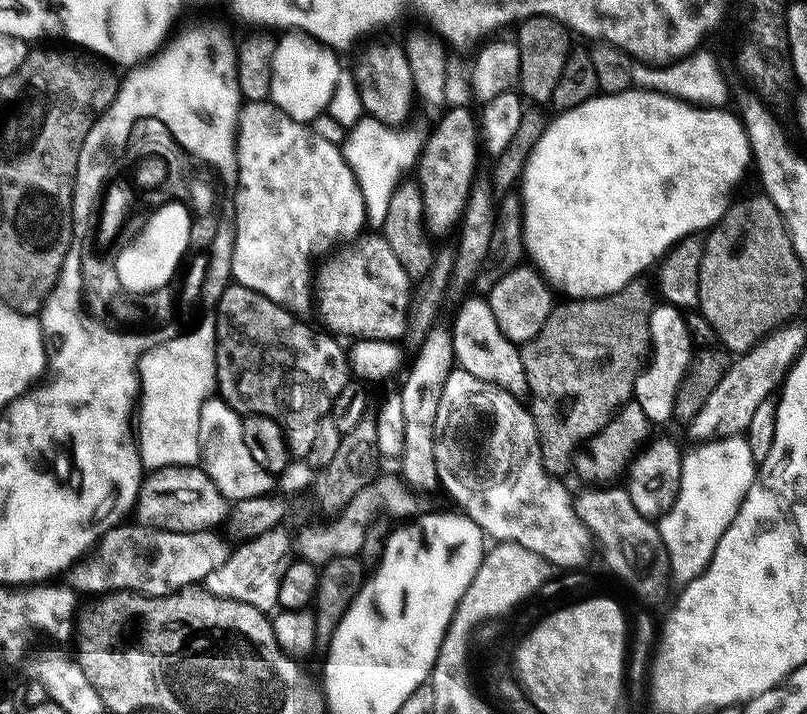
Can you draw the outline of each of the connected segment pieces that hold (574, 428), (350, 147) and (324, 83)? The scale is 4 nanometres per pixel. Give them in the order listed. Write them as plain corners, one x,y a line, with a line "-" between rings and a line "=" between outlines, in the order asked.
630,283
608,296
591,296
585,300
568,298
563,301
565,304
557,303
537,336
520,348
522,370
526,372
528,383
527,395
532,396
530,413
536,424
538,464
549,477
566,477
572,464
572,451
601,432
612,421
613,414
633,399
636,375
650,355
648,331
654,307
654,298
652,300
647,288
640,283
=
370,115
357,122
347,133
342,145
345,162
350,166
364,199
364,215
369,225
383,225
386,206
390,206
390,194
405,177
408,167
415,165
422,144
414,133
405,135
402,131
378,122
=
284,34
276,40
272,59
271,103
290,118
311,125
314,118
329,111
328,103
336,92
340,80
340,60
333,49
307,34

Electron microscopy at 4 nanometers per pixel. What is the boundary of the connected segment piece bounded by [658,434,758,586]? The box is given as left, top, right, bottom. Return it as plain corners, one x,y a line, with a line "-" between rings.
724,434
712,438
709,444
700,444
693,452
685,451
682,459
684,469
680,475
680,493
676,496
676,505
672,511
659,517
658,527
664,549
668,551
668,571
673,585
683,586
698,578
712,561
714,550
726,534
726,530
734,522
740,504
746,494
758,480
758,460
752,457
752,448
743,440
740,434

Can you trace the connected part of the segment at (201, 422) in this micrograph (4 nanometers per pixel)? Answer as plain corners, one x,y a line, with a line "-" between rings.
209,398
202,402
198,414
198,442
199,463
204,473
230,502
266,496
273,491
273,473
254,462
250,449
246,447
246,438
242,434
242,417
225,400

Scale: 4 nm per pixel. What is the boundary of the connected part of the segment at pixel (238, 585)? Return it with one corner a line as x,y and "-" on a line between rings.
256,538
241,543
244,544
241,548
235,547
218,570
206,574
202,582
204,591
218,598
246,602
265,614
271,613
278,605
278,586
282,582
282,574
290,563
287,546
280,540
272,539
276,538

